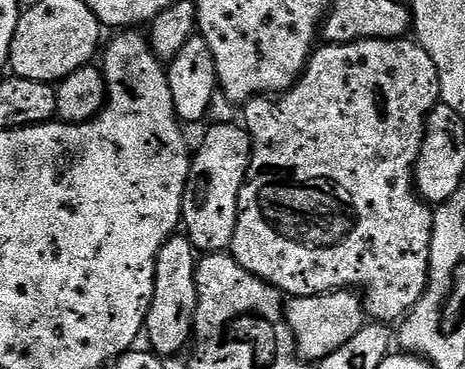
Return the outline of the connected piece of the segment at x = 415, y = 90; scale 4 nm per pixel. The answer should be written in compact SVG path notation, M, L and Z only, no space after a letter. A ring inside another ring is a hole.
M413 39L356 41L346 45L325 43L322 46L322 49L321 46L314 48L312 57L305 64L305 72L292 89L280 95L255 97L244 106L243 125L253 138L253 158L249 161L249 170L239 195L239 215L231 255L244 269L251 271L251 275L263 279L290 298L314 297L320 293L332 293L335 289L352 290L357 287L353 285L362 285L369 289L369 294L363 297L366 314L381 323L397 323L412 313L429 282L433 209L421 199L415 188L415 170L425 138L425 120L439 104L439 75L429 52Z

